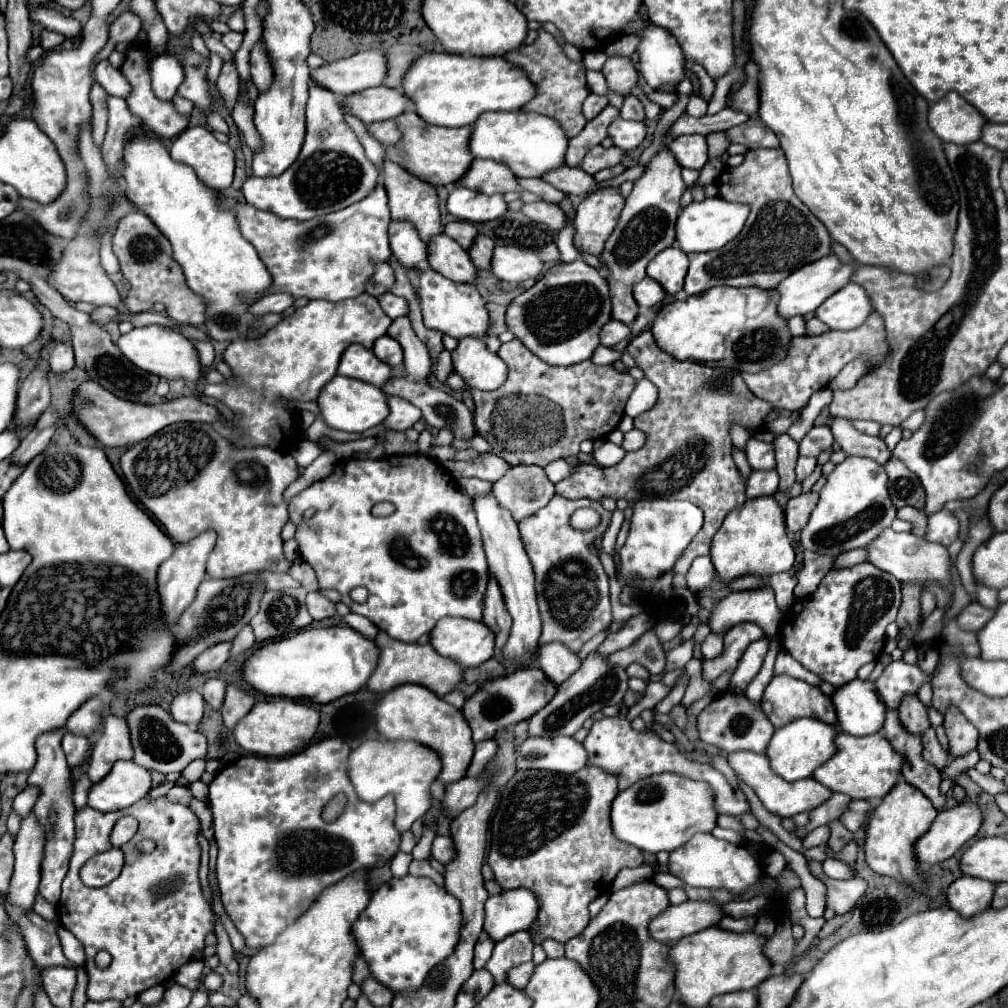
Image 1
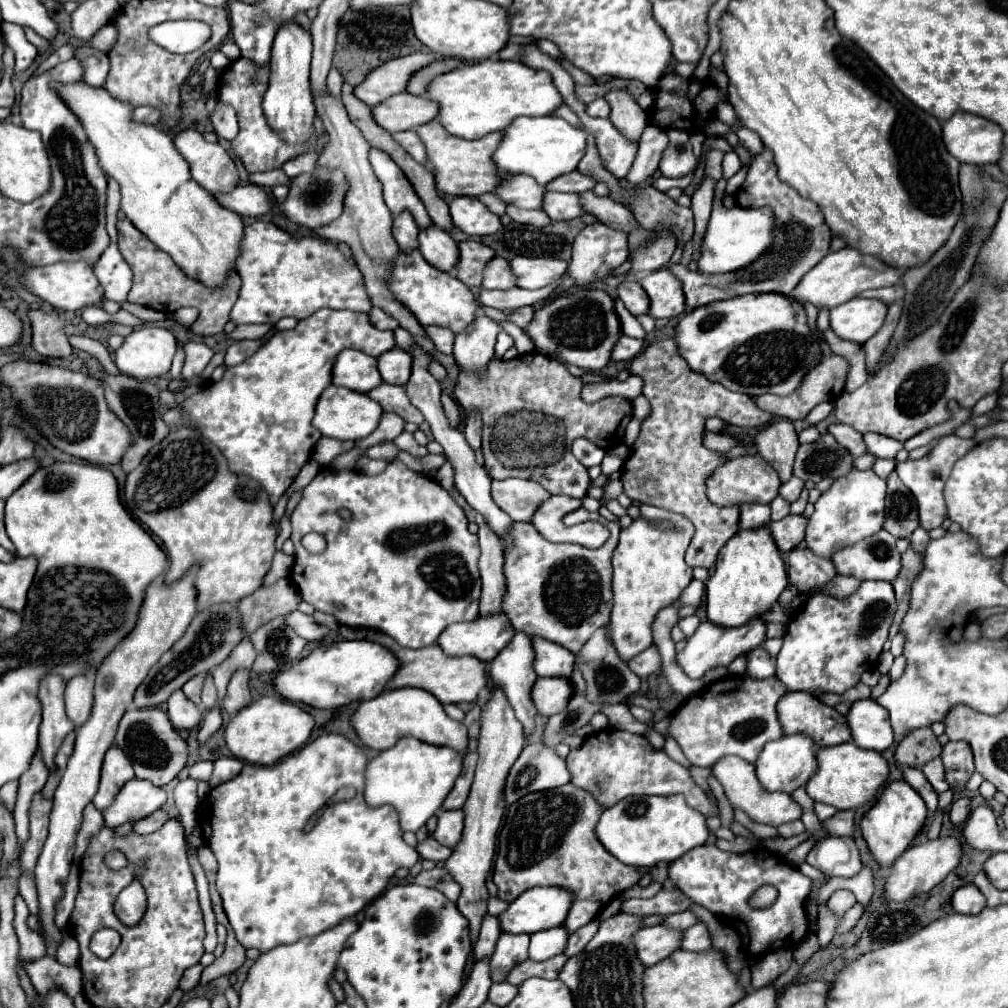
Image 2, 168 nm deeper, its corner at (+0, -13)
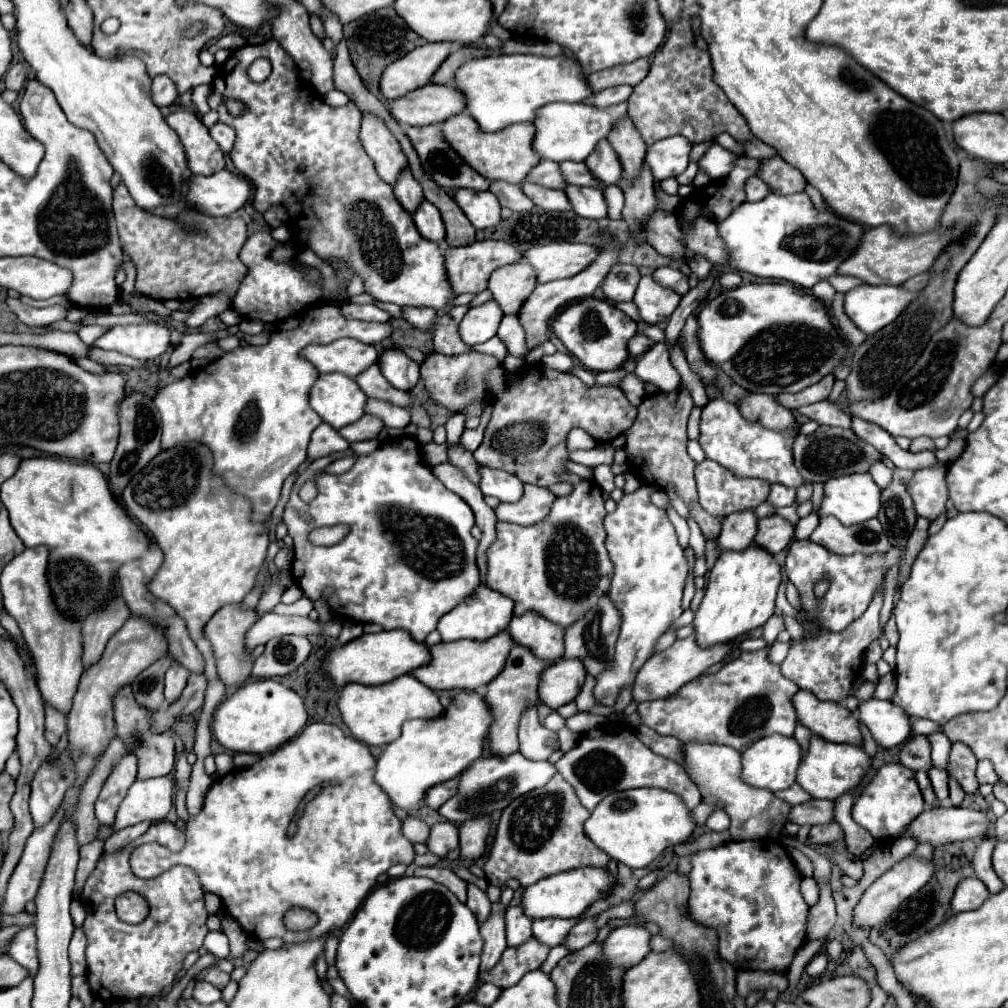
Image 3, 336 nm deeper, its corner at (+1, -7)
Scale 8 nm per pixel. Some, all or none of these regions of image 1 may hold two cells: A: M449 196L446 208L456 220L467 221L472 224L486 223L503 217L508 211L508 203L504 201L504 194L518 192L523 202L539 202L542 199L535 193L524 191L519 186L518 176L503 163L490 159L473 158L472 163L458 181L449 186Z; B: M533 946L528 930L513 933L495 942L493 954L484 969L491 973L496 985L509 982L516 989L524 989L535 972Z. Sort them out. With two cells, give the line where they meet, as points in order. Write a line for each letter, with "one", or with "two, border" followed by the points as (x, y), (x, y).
A: two, border (449, 188), (463, 186), (485, 194), (496, 192), (503, 194)
B: two, border (531, 960), (514, 966), (507, 973), (507, 981)

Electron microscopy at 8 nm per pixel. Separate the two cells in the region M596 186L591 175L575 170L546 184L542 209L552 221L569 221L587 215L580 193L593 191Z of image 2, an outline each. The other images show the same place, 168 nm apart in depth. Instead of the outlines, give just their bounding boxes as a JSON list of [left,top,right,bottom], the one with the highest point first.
[[546,170,595,193],[542,191,587,221]]

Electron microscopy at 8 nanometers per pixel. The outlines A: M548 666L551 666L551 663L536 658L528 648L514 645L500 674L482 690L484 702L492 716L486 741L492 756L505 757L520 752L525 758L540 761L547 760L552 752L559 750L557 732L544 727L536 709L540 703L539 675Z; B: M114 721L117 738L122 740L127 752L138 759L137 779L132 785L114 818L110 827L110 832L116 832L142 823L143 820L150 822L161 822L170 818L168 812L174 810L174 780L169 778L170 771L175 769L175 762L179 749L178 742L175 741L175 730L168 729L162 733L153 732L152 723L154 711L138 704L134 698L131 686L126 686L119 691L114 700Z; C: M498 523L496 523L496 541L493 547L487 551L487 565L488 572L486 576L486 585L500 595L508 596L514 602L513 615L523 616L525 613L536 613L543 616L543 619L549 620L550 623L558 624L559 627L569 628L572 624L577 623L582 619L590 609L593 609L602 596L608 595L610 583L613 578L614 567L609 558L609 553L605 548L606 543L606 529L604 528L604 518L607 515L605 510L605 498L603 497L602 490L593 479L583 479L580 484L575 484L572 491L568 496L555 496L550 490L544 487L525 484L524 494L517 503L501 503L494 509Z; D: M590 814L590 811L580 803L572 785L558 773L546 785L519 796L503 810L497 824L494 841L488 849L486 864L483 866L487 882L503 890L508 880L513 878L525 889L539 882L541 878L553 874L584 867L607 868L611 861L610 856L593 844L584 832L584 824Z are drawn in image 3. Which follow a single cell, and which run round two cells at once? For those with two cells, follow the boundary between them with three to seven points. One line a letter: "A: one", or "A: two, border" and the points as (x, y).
A: two, border (536, 705), (531, 702), (520, 714), (516, 732), (519, 751)
B: two, border (167, 776), (152, 777), (137, 779)
C: two, border (557, 497), (541, 522), (519, 525), (510, 521), (499, 521)
D: one

